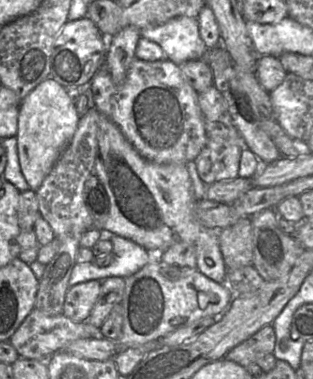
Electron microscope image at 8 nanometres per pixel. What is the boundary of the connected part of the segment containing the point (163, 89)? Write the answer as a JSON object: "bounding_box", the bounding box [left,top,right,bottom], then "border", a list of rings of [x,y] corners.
{"bounding_box":[90,57,208,165],"border":[[[135,57],[121,85],[114,84],[104,60],[92,78],[90,88],[98,112],[114,122],[125,138],[147,160],[158,164],[182,163],[186,165],[190,161],[195,161],[208,141],[198,101],[199,93],[184,79],[180,66],[167,58],[159,61],[145,61]]]}

